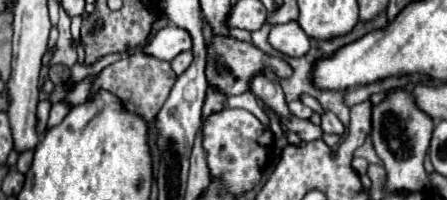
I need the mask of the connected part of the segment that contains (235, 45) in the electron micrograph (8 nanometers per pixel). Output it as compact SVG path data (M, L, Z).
M206 25L204 39L208 41L208 57L206 57L206 79L210 85L220 89L226 95L240 95L250 89L250 81L258 73L272 71L278 79L288 79L292 75L292 67L282 57L270 57L264 51L256 49L252 43L236 41L234 37L216 37L212 29Z

